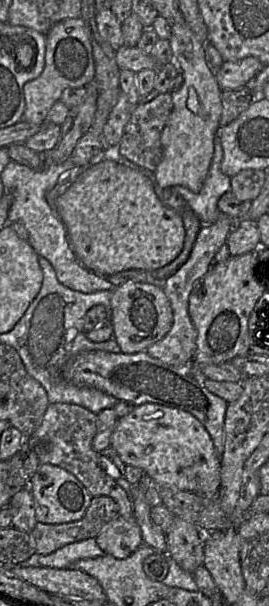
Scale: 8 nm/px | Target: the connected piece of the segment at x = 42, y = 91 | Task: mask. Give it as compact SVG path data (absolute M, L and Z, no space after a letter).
M81 17L65 19L56 23L45 34L46 52L45 67L41 75L28 81L23 87L25 110L23 120L28 123L45 123L47 115L62 92L67 88L86 87L95 77L95 66L92 55L92 46L88 31Z

